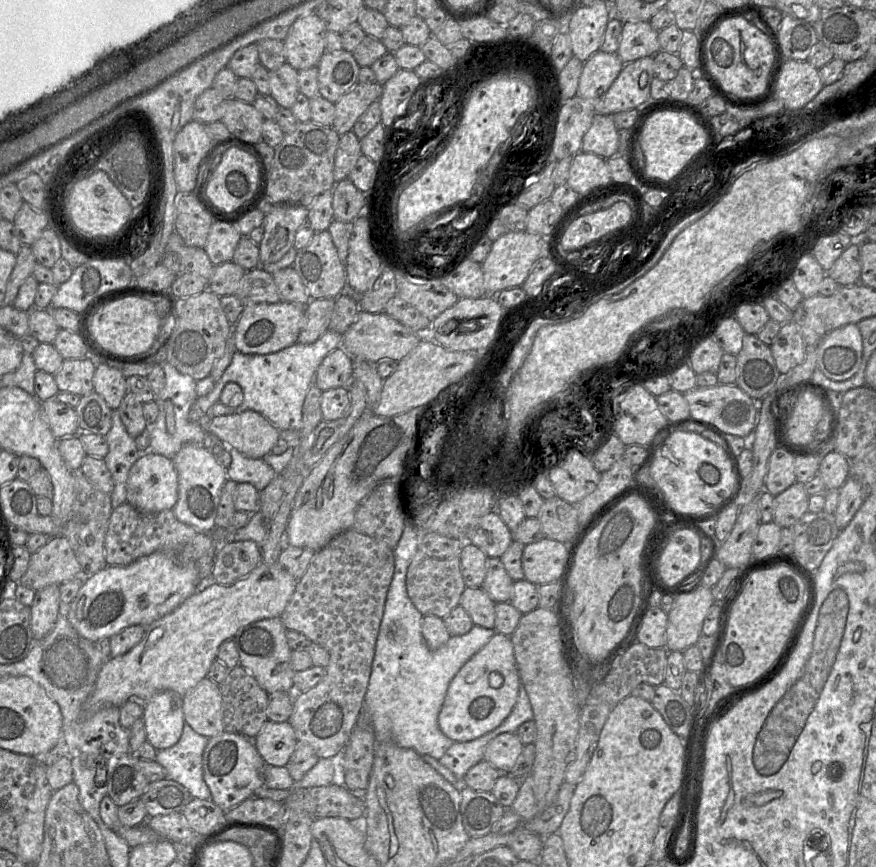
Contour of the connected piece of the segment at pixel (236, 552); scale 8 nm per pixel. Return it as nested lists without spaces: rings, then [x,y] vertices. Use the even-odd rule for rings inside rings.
[[[252,540],[224,544],[216,553],[212,580],[216,584],[230,585],[246,577],[262,562],[259,545]]]

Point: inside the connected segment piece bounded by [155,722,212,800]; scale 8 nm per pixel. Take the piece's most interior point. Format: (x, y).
(182, 762)

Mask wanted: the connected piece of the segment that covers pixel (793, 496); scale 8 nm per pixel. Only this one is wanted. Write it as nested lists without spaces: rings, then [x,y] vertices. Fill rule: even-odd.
[[[795,482],[774,498],[773,521],[783,527],[792,527],[808,512],[809,495],[803,483]]]

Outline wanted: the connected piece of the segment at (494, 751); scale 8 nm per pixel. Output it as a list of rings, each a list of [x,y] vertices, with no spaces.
[[[516,732],[501,733],[488,743],[483,759],[501,773],[509,773],[522,749],[523,743]]]

